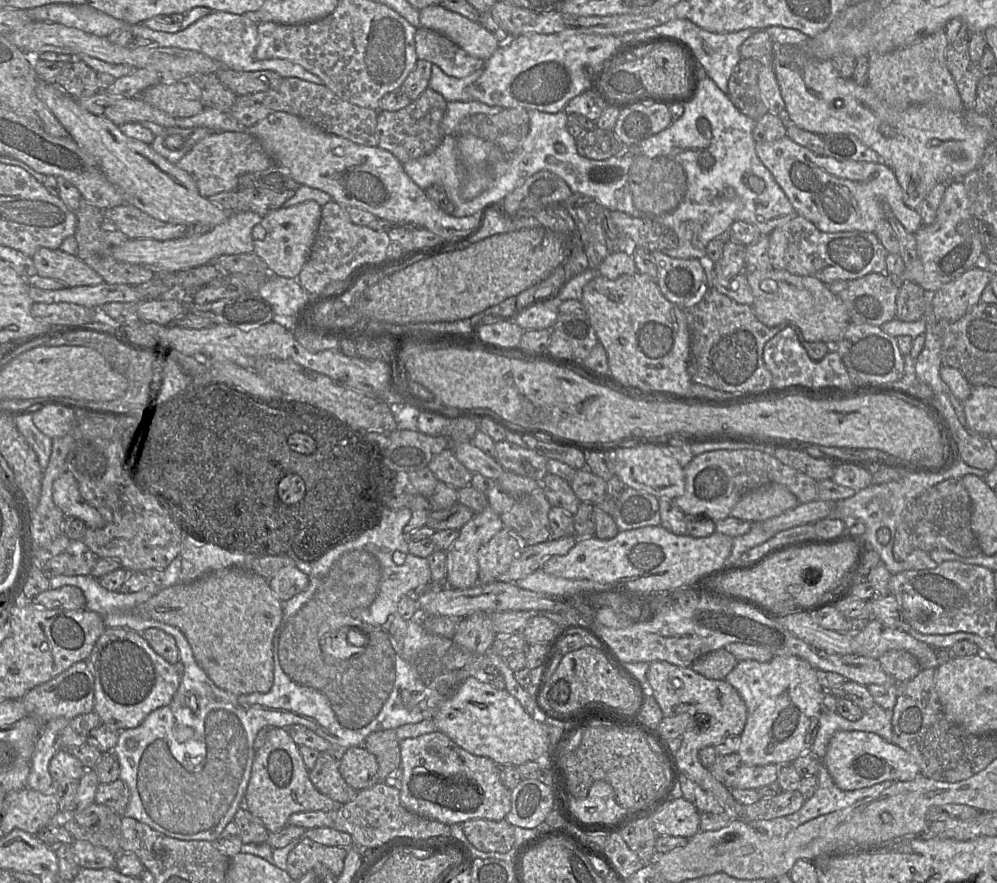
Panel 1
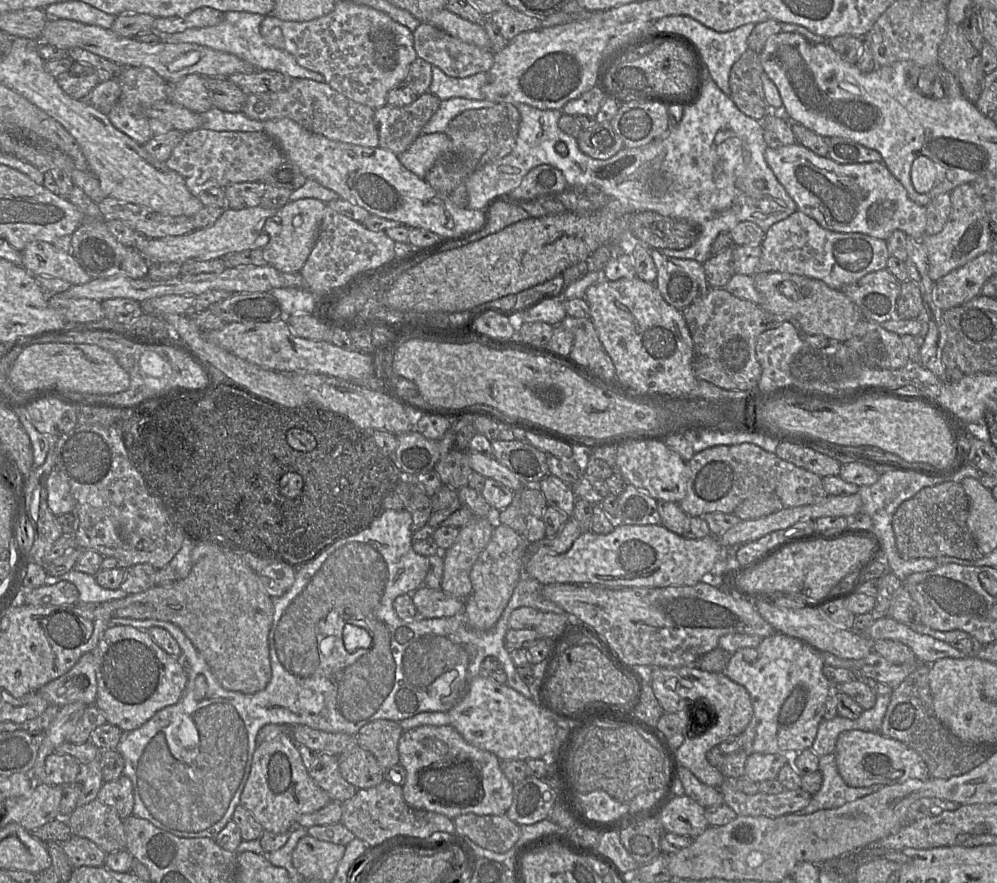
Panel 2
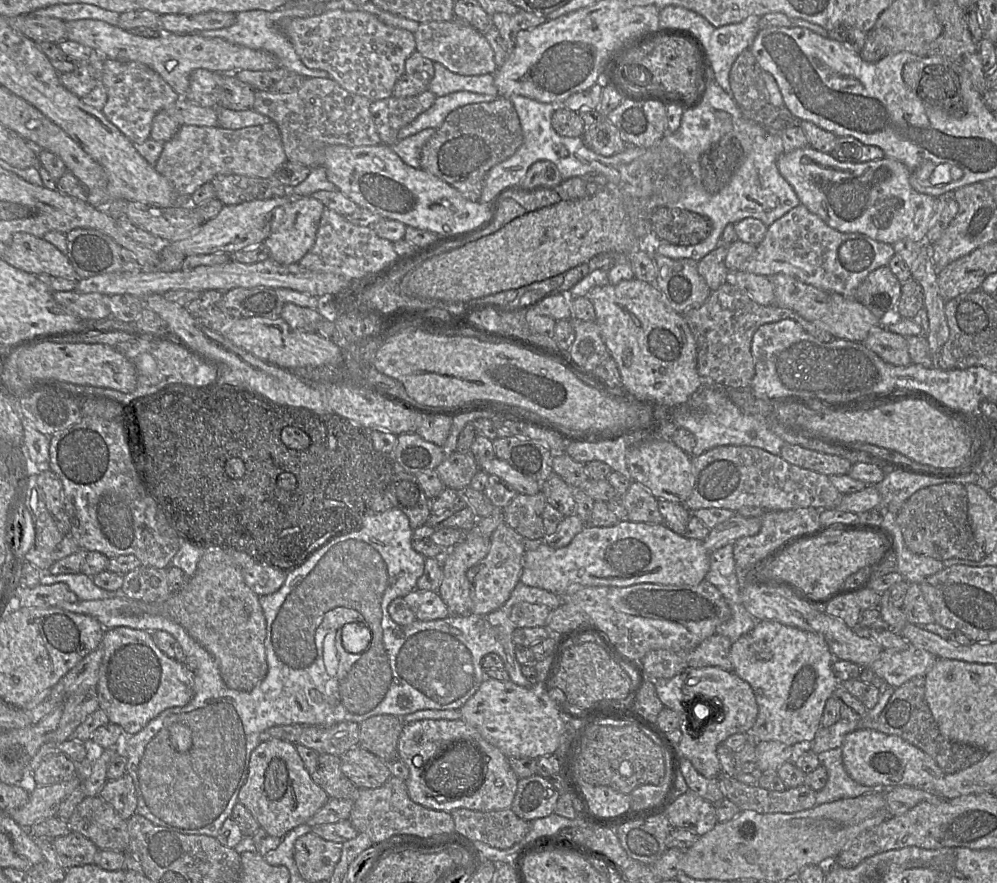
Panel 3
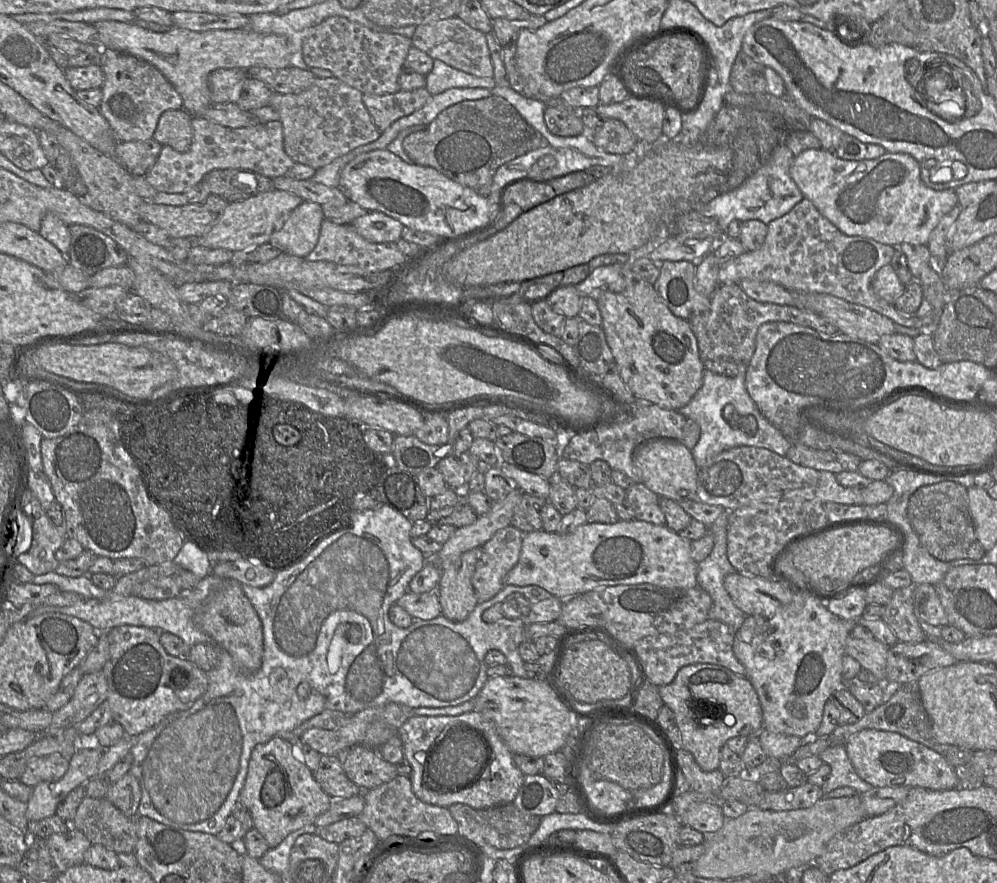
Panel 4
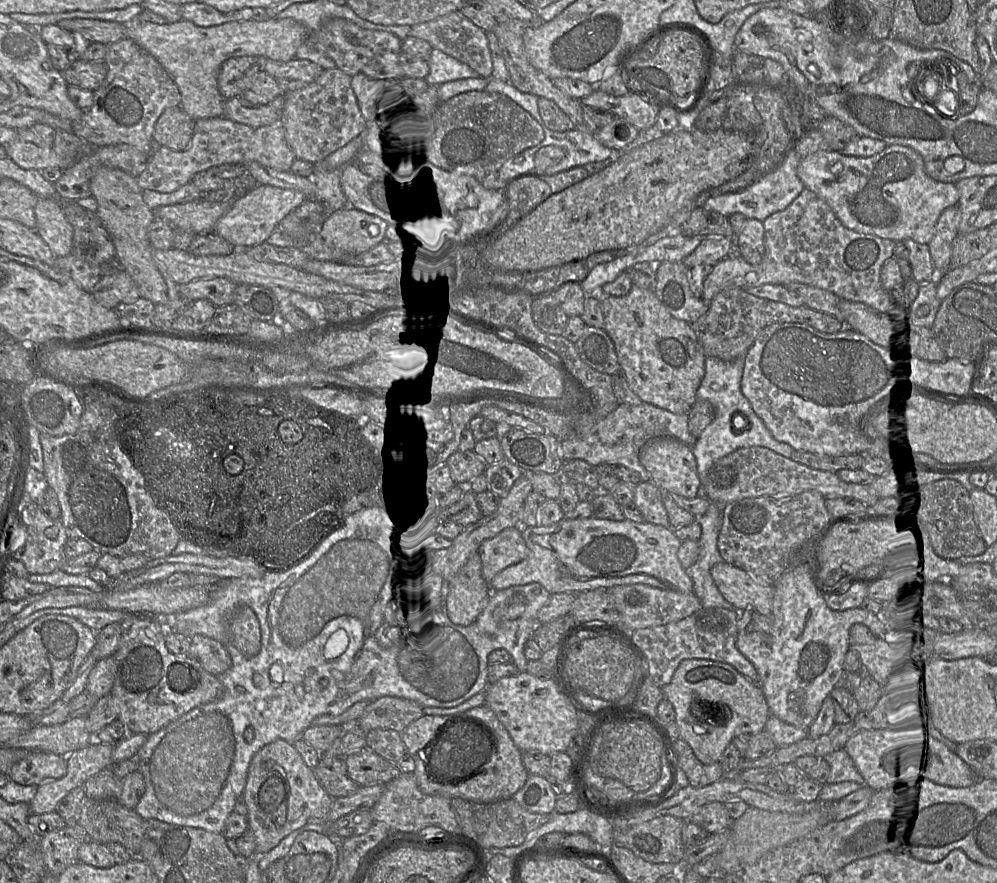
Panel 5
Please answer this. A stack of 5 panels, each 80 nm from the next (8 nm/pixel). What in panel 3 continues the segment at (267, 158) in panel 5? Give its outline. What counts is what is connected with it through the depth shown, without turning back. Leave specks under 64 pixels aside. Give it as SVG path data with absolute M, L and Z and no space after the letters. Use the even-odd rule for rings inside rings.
M274 121L240 129L225 129L219 126L183 125L180 126L178 132L171 140L164 143L162 153L154 168L171 183L178 194L189 198L200 186L211 182L217 175L270 178L287 161L280 130Z

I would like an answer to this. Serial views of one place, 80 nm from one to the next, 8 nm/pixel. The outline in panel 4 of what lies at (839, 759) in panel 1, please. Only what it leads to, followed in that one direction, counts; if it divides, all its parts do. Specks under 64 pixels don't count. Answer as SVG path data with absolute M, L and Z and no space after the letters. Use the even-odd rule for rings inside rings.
M863 729L845 743L847 755L857 775L873 787L922 787L929 790L958 788L958 769L940 754L896 732Z

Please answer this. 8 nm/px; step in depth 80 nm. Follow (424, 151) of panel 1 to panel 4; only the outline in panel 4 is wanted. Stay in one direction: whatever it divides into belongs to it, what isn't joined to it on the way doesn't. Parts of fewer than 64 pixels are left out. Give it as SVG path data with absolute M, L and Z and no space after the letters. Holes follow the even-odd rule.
M426 87L384 95L363 94L362 100L380 132L385 131L396 120L423 107L431 94Z

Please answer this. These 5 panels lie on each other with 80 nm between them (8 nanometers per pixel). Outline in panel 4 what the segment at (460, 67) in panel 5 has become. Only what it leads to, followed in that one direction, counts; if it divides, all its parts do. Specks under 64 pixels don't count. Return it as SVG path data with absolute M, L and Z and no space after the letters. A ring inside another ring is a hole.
M434 59L431 72L426 75L426 89L431 95L439 94L451 88L487 88L496 85L493 77L482 78L455 69L439 59Z

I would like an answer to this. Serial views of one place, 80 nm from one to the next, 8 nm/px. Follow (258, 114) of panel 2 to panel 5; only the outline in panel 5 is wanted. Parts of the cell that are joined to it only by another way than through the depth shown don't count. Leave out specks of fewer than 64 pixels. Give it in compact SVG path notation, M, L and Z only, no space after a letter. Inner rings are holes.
M326 69L311 84L288 92L282 108L281 125L297 160L316 164L357 138L367 127L360 104L352 89L352 77L340 69Z

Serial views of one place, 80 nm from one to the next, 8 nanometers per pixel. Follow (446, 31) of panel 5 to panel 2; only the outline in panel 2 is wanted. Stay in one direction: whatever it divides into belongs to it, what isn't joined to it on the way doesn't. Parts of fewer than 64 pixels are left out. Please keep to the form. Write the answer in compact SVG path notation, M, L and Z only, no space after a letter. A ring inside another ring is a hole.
M421 22L413 31L413 46L418 58L456 78L466 78L479 72L487 73L494 62L494 52L491 49L464 42L428 22Z

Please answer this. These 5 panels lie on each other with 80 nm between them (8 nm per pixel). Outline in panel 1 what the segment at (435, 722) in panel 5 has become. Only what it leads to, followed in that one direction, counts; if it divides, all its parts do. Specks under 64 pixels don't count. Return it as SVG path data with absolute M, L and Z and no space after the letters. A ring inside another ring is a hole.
M440 731L400 740L400 768L400 801L407 810L419 816L452 825L471 819L500 821L511 809L511 790L502 784L498 765L488 757L467 752Z

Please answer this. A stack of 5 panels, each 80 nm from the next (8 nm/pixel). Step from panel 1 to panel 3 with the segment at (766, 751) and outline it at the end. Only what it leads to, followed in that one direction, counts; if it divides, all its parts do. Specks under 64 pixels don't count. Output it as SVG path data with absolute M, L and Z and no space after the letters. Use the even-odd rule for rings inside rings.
M758 620L752 630L732 643L733 672L749 683L758 705L753 726L745 733L757 743L780 741L795 748L810 743L821 726L826 700L839 681L831 665L834 656L818 634L777 621Z

